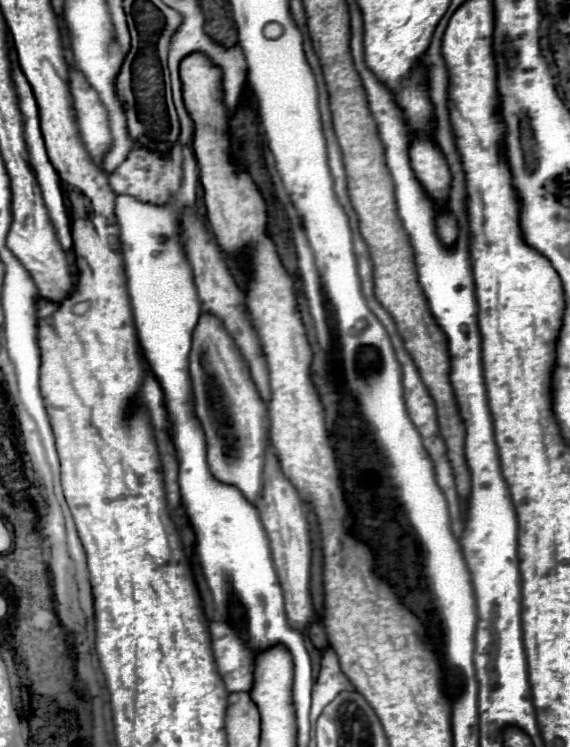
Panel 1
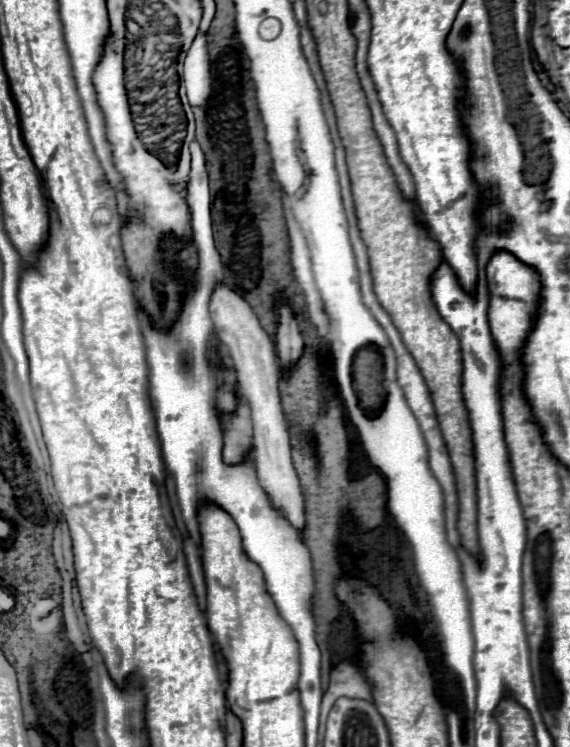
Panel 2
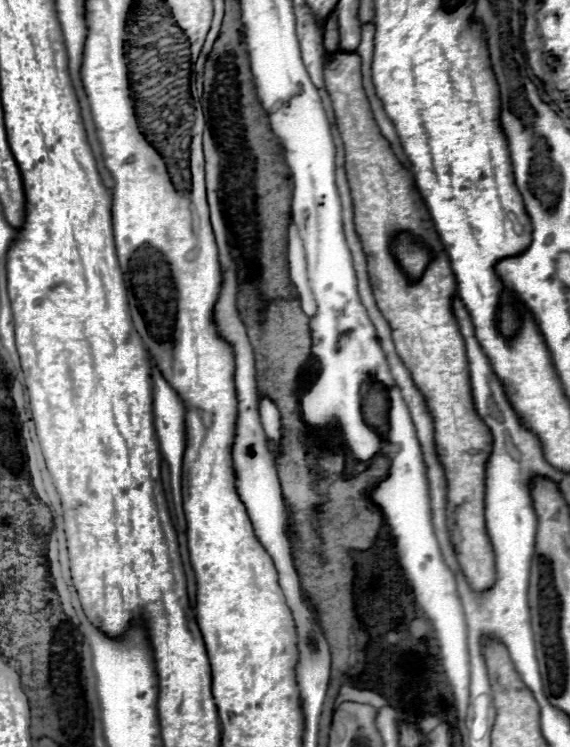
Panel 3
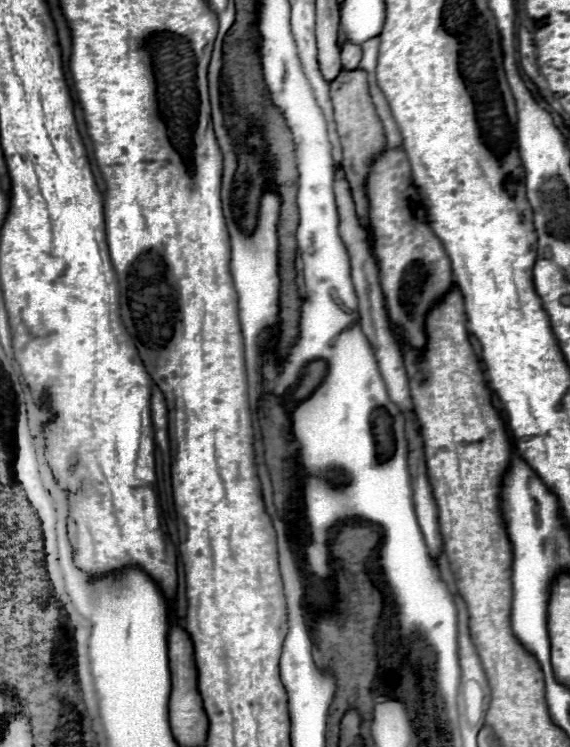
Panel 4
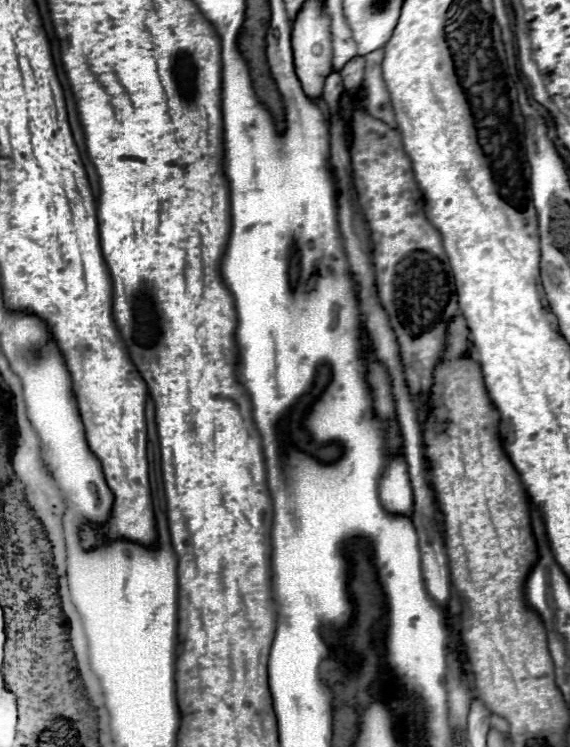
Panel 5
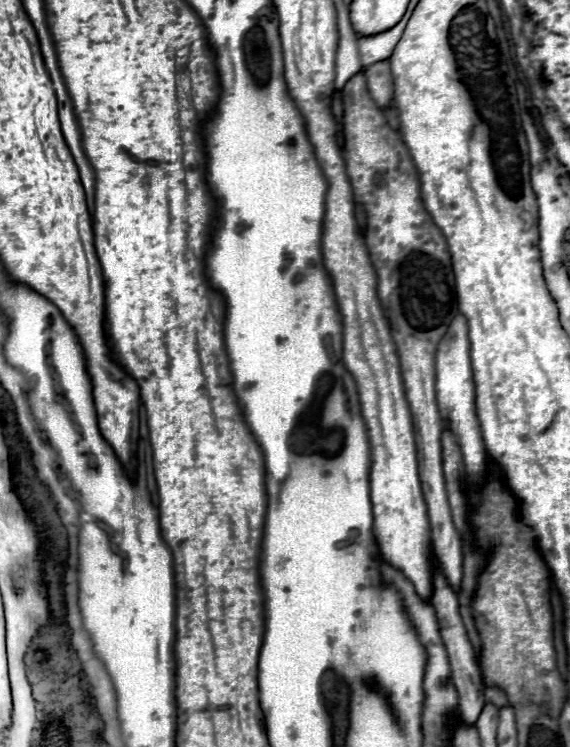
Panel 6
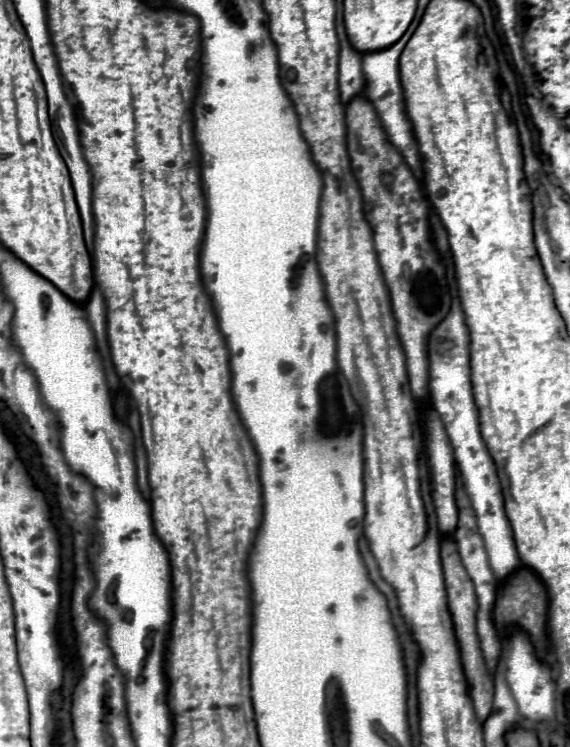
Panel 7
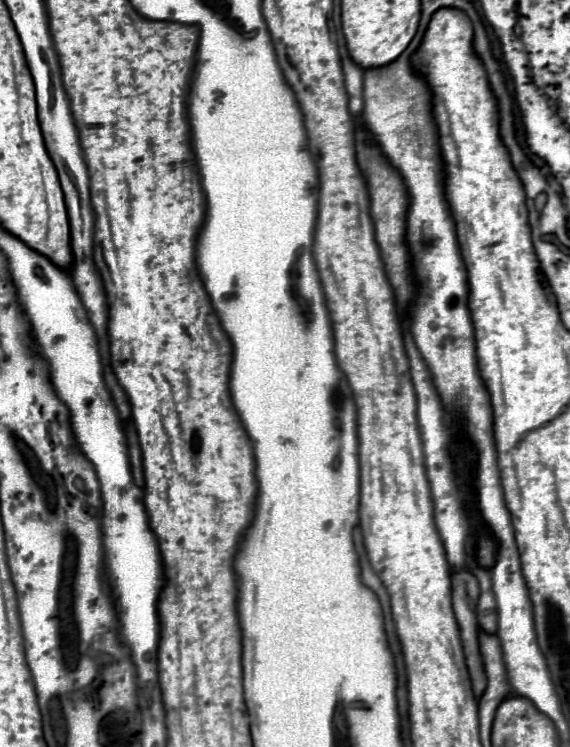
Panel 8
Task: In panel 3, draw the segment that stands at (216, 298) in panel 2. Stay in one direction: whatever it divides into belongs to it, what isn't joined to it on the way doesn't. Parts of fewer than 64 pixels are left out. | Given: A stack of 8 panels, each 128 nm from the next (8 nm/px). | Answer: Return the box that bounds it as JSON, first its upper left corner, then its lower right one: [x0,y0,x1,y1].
[260,398,280,442]

